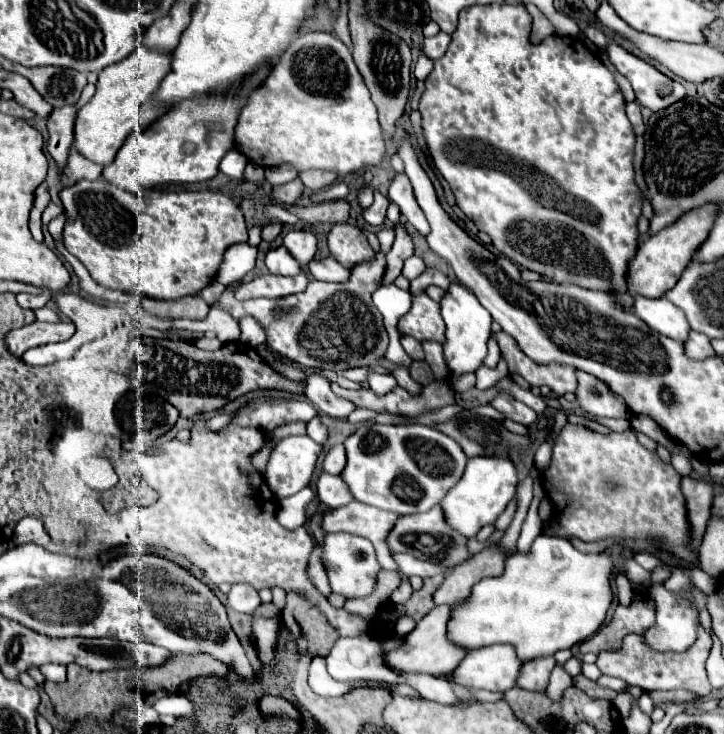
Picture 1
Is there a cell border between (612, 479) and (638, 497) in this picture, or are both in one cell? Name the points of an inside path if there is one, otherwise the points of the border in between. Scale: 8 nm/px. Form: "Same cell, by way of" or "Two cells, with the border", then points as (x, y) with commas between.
Same cell, by way of (630, 483)

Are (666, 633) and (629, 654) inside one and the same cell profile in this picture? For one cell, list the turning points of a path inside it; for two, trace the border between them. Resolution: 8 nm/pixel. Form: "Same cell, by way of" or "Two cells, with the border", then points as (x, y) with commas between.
Two cells, with the border (643, 634), (646, 645), (654, 651), (684, 652), (691, 644), (695, 643), (697, 639), (696, 627), (700, 623)

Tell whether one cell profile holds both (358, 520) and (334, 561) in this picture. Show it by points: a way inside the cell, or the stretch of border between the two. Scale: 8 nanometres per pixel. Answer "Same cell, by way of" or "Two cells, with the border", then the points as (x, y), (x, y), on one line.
Two cells, with the border (326, 534), (349, 533), (370, 540), (375, 547), (382, 569)

